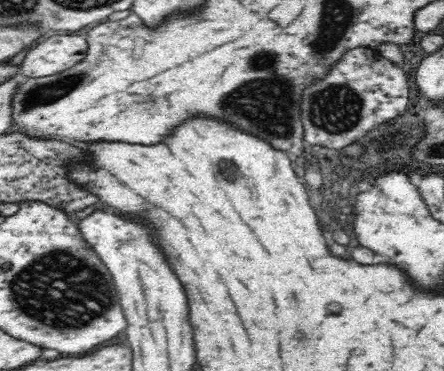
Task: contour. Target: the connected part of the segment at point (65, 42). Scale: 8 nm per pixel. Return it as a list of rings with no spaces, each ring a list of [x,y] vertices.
[[[55,35],[47,41],[35,45],[27,57],[19,73],[21,77],[47,77],[67,71],[77,65],[87,55],[87,40],[81,35]]]

